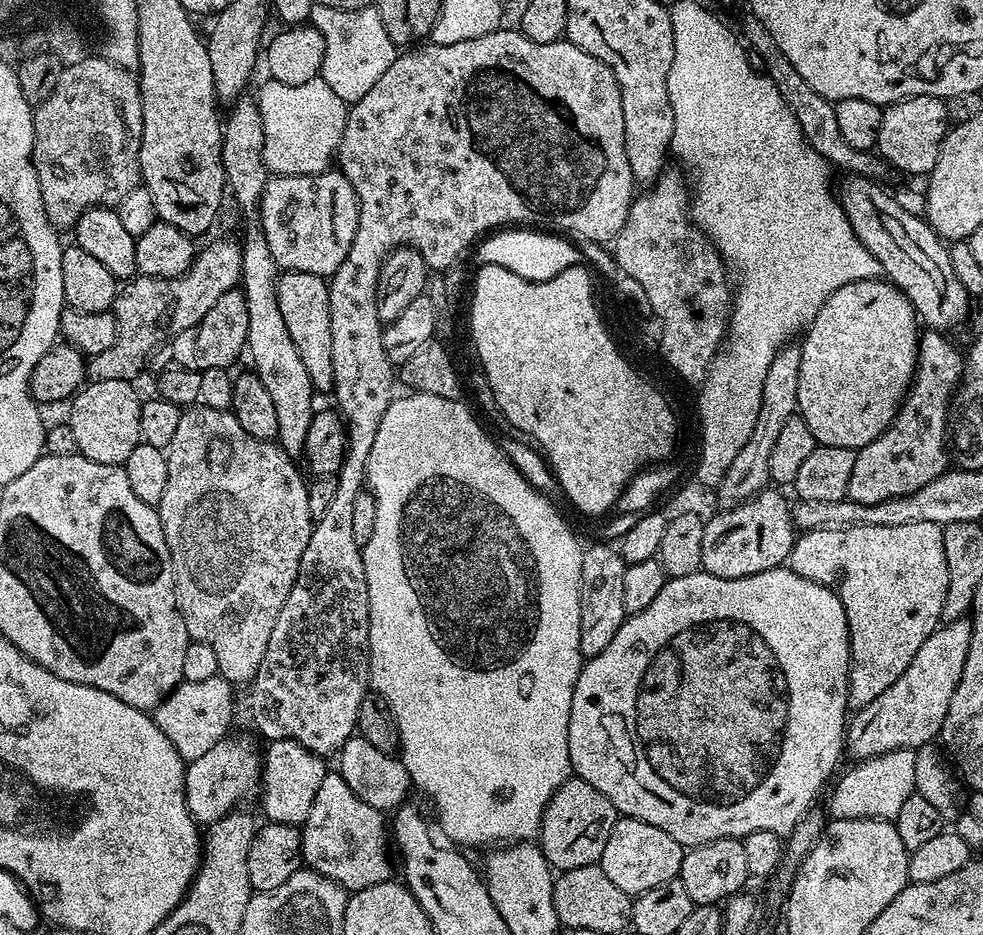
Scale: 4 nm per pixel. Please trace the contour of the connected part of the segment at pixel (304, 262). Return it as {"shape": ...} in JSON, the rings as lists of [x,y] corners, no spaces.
{"shape":[[[339,170],[309,176],[273,175],[260,200],[260,224],[276,265],[290,272],[330,278],[349,253],[360,213],[356,191]]]}

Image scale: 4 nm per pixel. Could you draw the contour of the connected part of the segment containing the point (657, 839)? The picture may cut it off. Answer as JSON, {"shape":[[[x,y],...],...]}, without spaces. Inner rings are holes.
{"shape":[[[625,816],[617,819],[614,830],[610,830],[610,838],[606,841],[606,850],[602,850],[599,866],[606,878],[618,886],[618,890],[635,898],[654,886],[662,886],[662,882],[677,879],[685,851],[684,845],[674,842],[666,830],[658,830],[658,826],[650,826],[650,822]]]}

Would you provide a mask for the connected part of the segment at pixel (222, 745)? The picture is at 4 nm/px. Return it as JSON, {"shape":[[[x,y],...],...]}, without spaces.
{"shape":[[[229,734],[219,740],[202,758],[187,761],[184,769],[184,798],[196,823],[212,824],[226,813],[239,809],[243,800],[257,795],[260,786],[262,748],[248,736]]]}

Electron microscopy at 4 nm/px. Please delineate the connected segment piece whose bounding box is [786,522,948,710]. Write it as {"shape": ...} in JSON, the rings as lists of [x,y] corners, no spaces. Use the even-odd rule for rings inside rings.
{"shape":[[[906,522],[902,526],[870,526],[869,524],[851,524],[845,528],[810,528],[801,531],[792,544],[792,552],[788,555],[786,564],[793,572],[810,582],[818,582],[826,586],[842,602],[842,610],[846,610],[846,622],[848,623],[848,645],[850,646],[850,660],[848,661],[848,706],[855,710],[862,706],[868,706],[874,702],[894,682],[898,682],[902,670],[910,666],[910,658],[918,654],[918,646],[930,638],[930,634],[941,623],[942,602],[946,602],[946,586],[948,585],[948,571],[946,570],[946,546],[942,546],[941,525],[934,522]]]}

